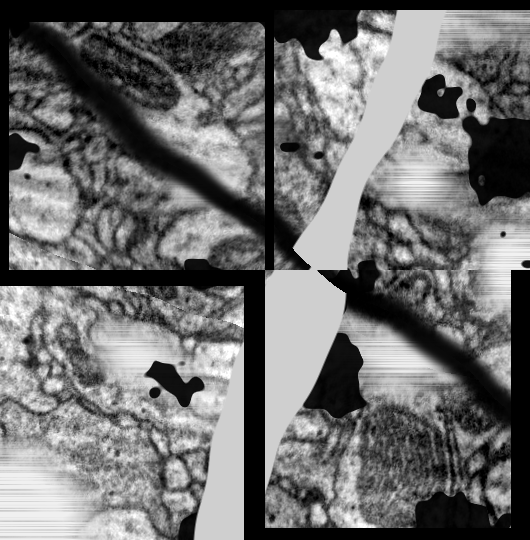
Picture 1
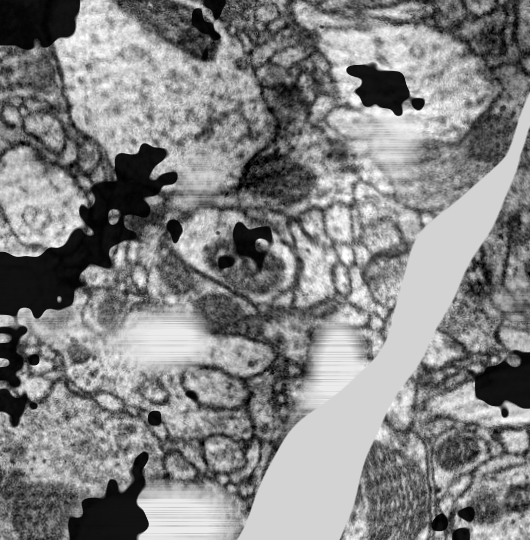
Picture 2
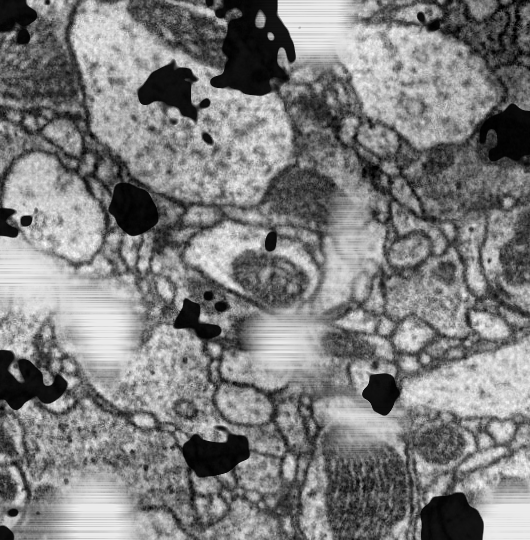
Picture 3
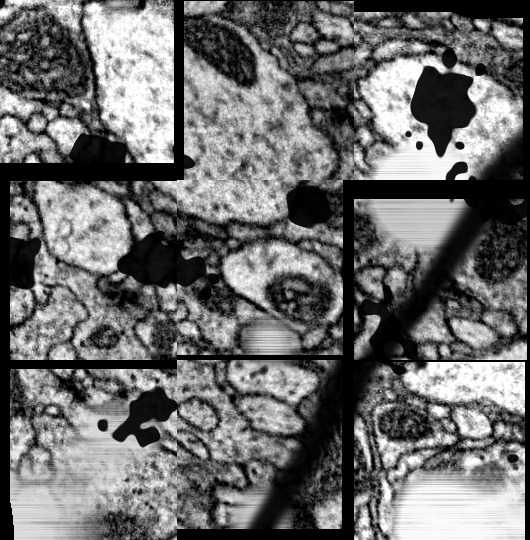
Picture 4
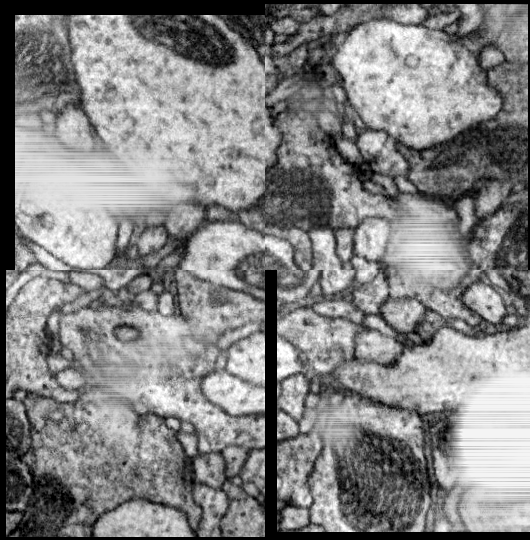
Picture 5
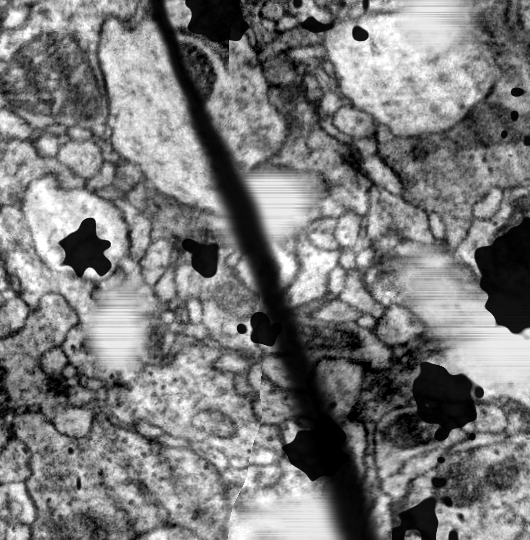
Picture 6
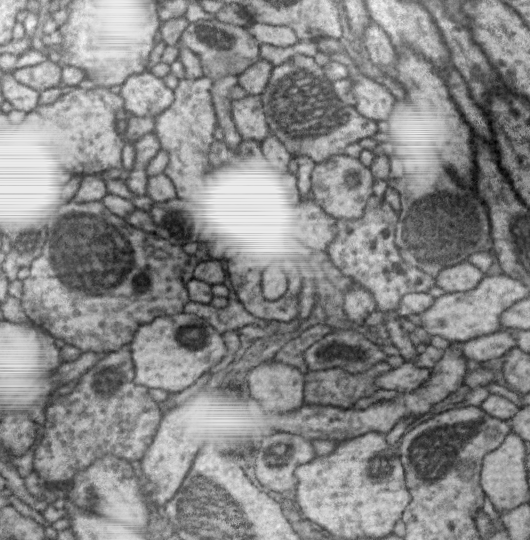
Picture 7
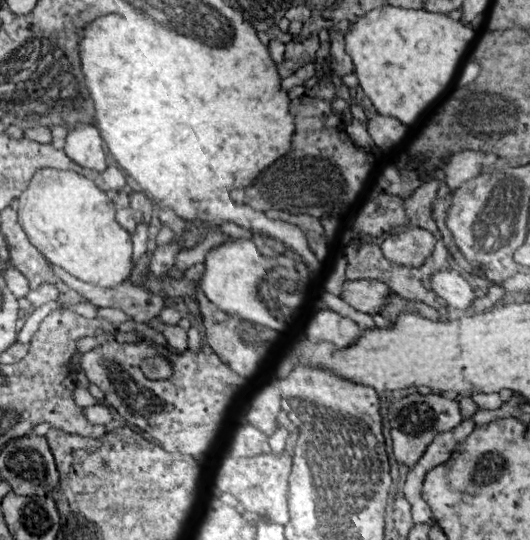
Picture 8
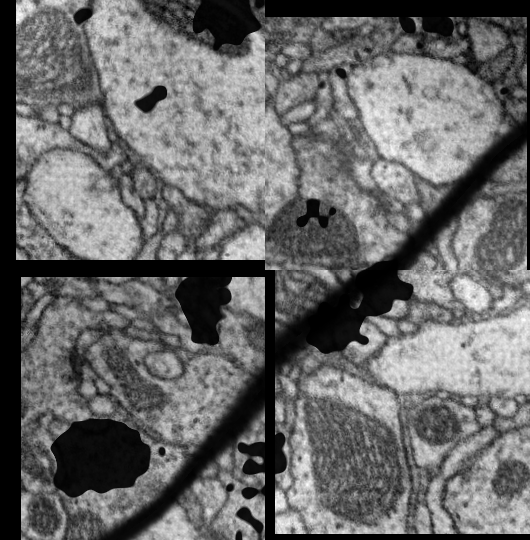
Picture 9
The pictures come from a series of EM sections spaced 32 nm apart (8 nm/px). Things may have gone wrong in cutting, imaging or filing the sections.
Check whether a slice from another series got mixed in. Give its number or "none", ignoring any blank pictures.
7

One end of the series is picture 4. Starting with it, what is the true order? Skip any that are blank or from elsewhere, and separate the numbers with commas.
4, 6, 2, 3, 1, 9, 8, 5

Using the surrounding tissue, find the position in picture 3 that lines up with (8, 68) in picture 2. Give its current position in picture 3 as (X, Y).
(32, 82)

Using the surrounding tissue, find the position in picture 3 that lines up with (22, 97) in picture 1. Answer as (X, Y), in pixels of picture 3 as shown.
(29, 113)

